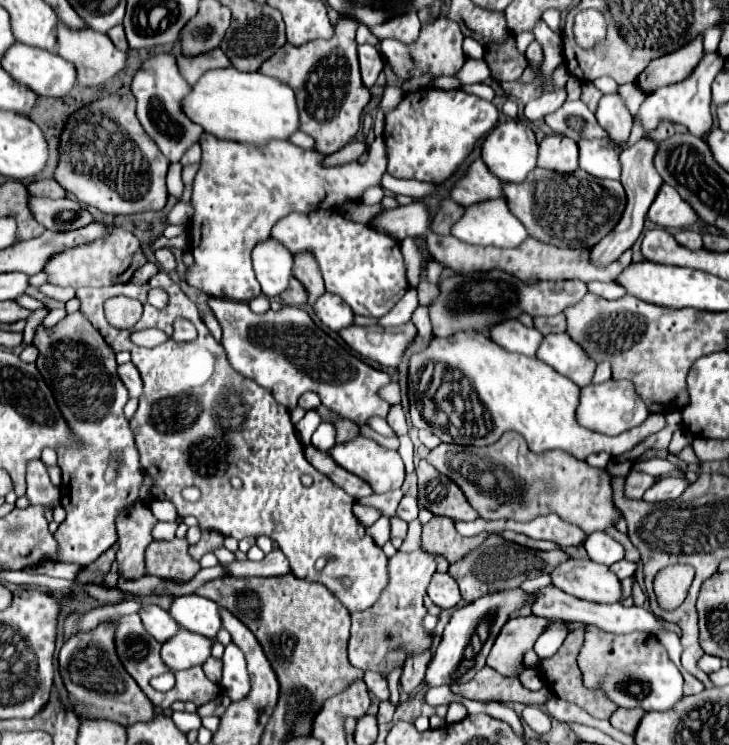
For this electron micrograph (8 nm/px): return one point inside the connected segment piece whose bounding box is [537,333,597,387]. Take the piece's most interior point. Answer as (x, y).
(560, 351)

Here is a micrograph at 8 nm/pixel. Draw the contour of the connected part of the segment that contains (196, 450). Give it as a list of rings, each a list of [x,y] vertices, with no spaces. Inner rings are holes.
[[[159,271],[155,277],[151,277],[143,285],[135,283],[119,283],[103,289],[79,289],[77,297],[81,299],[81,311],[89,317],[93,327],[103,335],[105,343],[113,351],[129,351],[131,361],[141,373],[143,379],[143,395],[139,399],[139,409],[135,417],[131,419],[131,429],[135,433],[135,445],[141,455],[143,469],[155,477],[153,485],[153,497],[171,501],[179,515],[193,515],[197,517],[201,531],[217,531],[223,537],[269,537],[275,541],[277,547],[285,553],[285,557],[291,563],[291,571],[309,581],[319,581],[331,589],[333,583],[341,585],[341,579],[347,577],[351,581],[351,587],[335,589],[335,597],[349,609],[349,611],[361,611],[371,607],[381,591],[383,585],[387,585],[387,557],[381,551],[381,547],[373,541],[373,537],[367,533],[367,529],[359,523],[359,519],[353,515],[353,503],[355,499],[347,495],[341,487],[337,487],[331,479],[327,479],[323,473],[319,473],[303,455],[303,445],[295,433],[295,427],[291,423],[289,411],[275,401],[269,389],[263,389],[255,381],[249,381],[247,377],[241,377],[227,361],[225,349],[219,341],[213,339],[205,323],[201,321],[201,315],[197,311],[197,305],[181,291],[181,287],[171,281],[171,277],[163,271]],[[149,287],[163,287],[169,293],[169,305],[167,309],[155,309],[147,303],[147,291]],[[115,295],[125,295],[131,299],[137,299],[143,303],[143,315],[137,321],[137,325],[131,331],[117,329],[107,323],[103,313],[103,303]],[[185,317],[195,327],[199,337],[189,343],[177,343],[171,339],[173,333],[173,319]],[[147,327],[161,329],[169,335],[169,339],[153,349],[145,349],[135,345],[129,335],[133,331],[141,331]],[[303,475],[313,477],[313,485],[305,487],[301,483]],[[231,477],[243,479],[243,489],[237,491],[231,487]],[[187,485],[195,485],[201,489],[201,499],[197,503],[189,503],[181,499],[181,489]],[[321,555],[331,555],[333,559],[325,565],[323,571],[315,569],[315,561]]]

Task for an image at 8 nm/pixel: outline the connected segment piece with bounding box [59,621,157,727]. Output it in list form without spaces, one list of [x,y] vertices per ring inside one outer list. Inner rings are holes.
[[[105,621],[97,629],[75,633],[69,641],[65,641],[59,653],[59,673],[69,693],[71,709],[79,719],[107,719],[123,727],[131,727],[139,721],[151,721],[157,717],[157,711],[117,659],[111,637],[113,625],[115,621]]]

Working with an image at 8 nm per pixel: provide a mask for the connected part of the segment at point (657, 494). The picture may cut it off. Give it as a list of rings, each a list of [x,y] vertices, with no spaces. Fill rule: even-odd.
[[[663,477],[663,479],[657,479],[655,485],[645,491],[643,499],[649,503],[673,501],[673,499],[679,499],[689,485],[691,483],[685,477]]]

